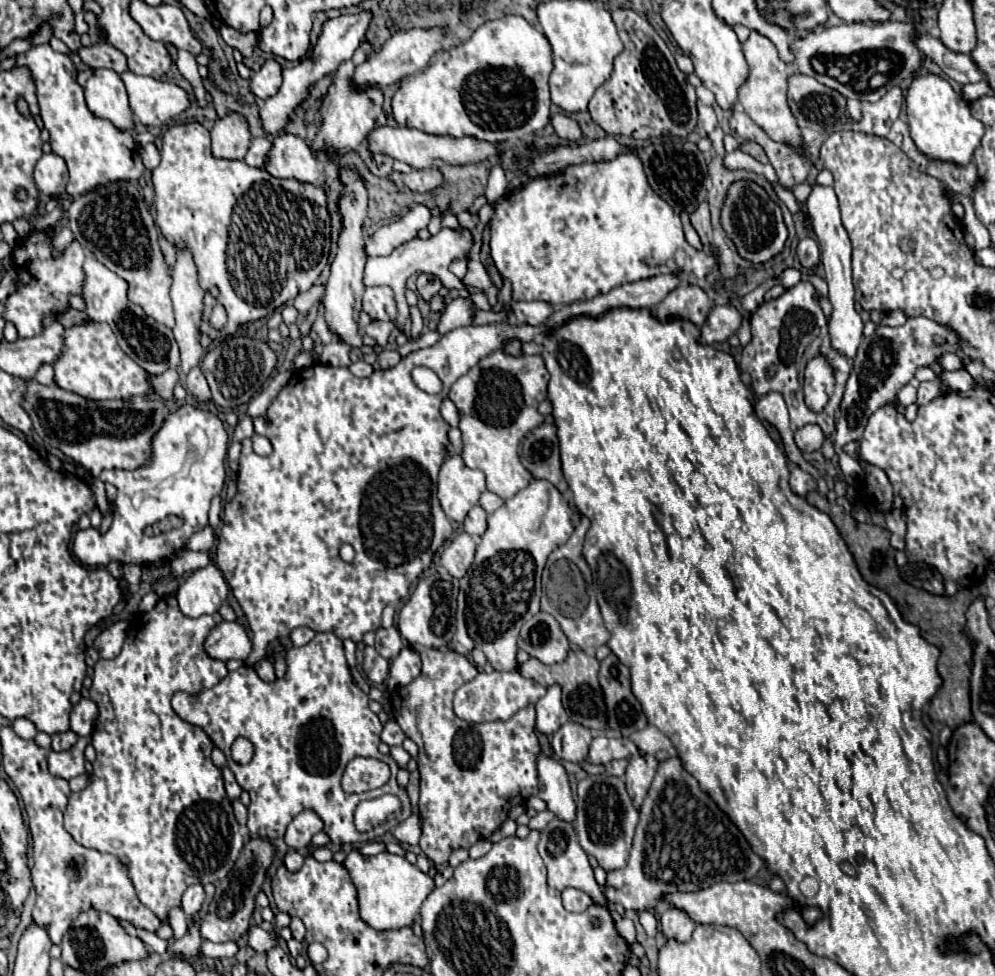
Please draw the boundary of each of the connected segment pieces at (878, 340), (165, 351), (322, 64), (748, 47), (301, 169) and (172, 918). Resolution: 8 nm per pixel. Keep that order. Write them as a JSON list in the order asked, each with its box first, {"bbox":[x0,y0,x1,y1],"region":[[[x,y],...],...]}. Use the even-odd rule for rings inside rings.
[{"bbox":[835,316,961,448],"region":[[[925,316],[907,318],[903,326],[877,326],[875,334],[865,336],[859,344],[853,370],[849,374],[843,400],[839,406],[839,416],[835,424],[835,446],[841,448],[851,440],[859,440],[863,430],[879,408],[897,402],[899,390],[911,382],[917,368],[935,364],[943,354],[961,350],[961,336],[951,328],[937,324]]]},{"bbox":[83,254,179,376],"region":[[[91,254],[87,256],[87,262],[85,262],[85,274],[87,274],[87,280],[85,280],[83,300],[87,302],[87,316],[93,322],[109,324],[113,334],[117,336],[121,350],[151,376],[159,376],[169,368],[177,368],[179,366],[179,348],[177,348],[171,328],[145,316],[143,308],[129,300],[127,282],[123,278],[119,278],[115,272],[107,270],[97,260],[93,260]]]},{"bbox":[259,12,369,134],"region":[[[359,12],[359,14],[351,14],[351,16],[341,16],[341,18],[327,20],[327,22],[323,24],[323,32],[321,32],[319,42],[317,42],[317,46],[315,46],[313,52],[311,52],[311,58],[301,60],[301,62],[299,62],[295,68],[291,68],[291,70],[283,70],[283,74],[281,74],[281,76],[283,76],[283,84],[281,84],[279,92],[277,92],[275,96],[271,96],[269,100],[263,102],[263,108],[261,108],[261,112],[259,112],[259,116],[261,116],[261,126],[263,126],[267,132],[273,132],[273,134],[279,132],[279,130],[285,126],[285,122],[287,122],[291,110],[305,98],[307,88],[309,88],[313,82],[317,82],[319,78],[323,78],[325,74],[335,72],[337,66],[339,66],[343,60],[349,60],[349,58],[355,54],[355,50],[357,50],[359,44],[361,44],[361,38],[363,38],[365,32],[367,32],[367,26],[369,26],[369,12]]]},{"bbox":[739,32,801,144],"region":[[[751,32],[749,40],[743,44],[743,54],[749,64],[749,80],[739,88],[739,102],[743,104],[745,112],[751,116],[755,124],[759,124],[773,140],[777,142],[791,142],[801,144],[801,130],[793,120],[789,106],[787,106],[787,76],[793,74],[793,66],[785,64],[777,56],[777,48],[765,38]]]},{"bbox":[263,134,319,184],"region":[[[293,134],[277,136],[273,140],[273,148],[267,154],[263,170],[275,178],[295,178],[313,184],[319,178],[317,158],[313,156],[307,142]]]},{"bbox":[167,908,187,938],"region":[[[171,908],[167,914],[167,924],[173,928],[175,938],[181,938],[187,932],[187,916],[181,908]]]}]

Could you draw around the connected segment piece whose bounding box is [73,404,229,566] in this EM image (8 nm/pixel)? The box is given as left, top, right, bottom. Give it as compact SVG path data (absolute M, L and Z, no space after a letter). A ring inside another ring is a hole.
M185 404L179 408L179 412L169 414L169 420L165 420L165 428L161 428L161 432L157 432L157 436L153 438L153 464L137 470L105 470L99 476L103 482L111 482L117 488L117 502L115 502L117 508L113 514L113 524L107 534L99 534L99 530L95 528L79 530L73 540L75 556L89 566L105 566L113 560L123 564L147 564L155 560L169 560L173 554L177 554L175 550L181 550L185 546L191 534L207 526L211 498L223 490L227 478L225 470L227 442L229 440L223 422L207 410ZM169 516L183 520L181 528L163 530L155 526L167 520Z

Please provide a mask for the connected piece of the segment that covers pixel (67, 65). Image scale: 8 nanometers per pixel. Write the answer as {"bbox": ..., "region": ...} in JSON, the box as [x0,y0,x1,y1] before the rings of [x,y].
{"bbox":[17,44,145,196],"region":[[[39,44],[33,46],[29,52],[19,54],[17,56],[17,64],[21,66],[29,66],[35,78],[35,86],[37,86],[37,98],[39,98],[39,108],[41,108],[41,118],[45,128],[51,132],[51,150],[55,154],[59,154],[61,158],[65,158],[67,168],[69,168],[69,184],[67,184],[67,194],[71,196],[81,196],[101,184],[107,182],[115,182],[115,180],[141,180],[145,166],[141,164],[139,158],[139,146],[133,140],[133,134],[127,130],[119,130],[113,122],[105,120],[105,118],[97,118],[85,104],[83,98],[83,88],[77,84],[75,76],[77,70],[71,62],[71,58],[67,54],[55,52],[49,44]]]}

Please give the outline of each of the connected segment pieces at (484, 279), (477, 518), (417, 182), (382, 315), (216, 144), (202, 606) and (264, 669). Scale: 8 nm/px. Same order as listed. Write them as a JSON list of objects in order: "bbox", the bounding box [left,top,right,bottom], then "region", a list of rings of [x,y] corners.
[{"bbox":[463,256,497,304],"region":[[[475,256],[475,258],[471,258],[469,260],[469,268],[467,268],[467,276],[463,278],[463,282],[465,284],[469,284],[469,286],[477,286],[477,288],[481,288],[487,296],[489,296],[489,300],[491,300],[491,304],[495,304],[495,296],[497,296],[497,286],[493,284],[493,280],[491,280],[491,276],[487,274],[487,270],[485,270],[485,266],[483,266],[483,262]]]},{"bbox":[463,506,487,538],"region":[[[473,506],[463,526],[465,526],[465,532],[469,532],[471,536],[477,536],[477,538],[483,536],[487,530],[487,512],[481,506]]]},{"bbox":[389,168,441,192],"region":[[[425,168],[425,170],[411,170],[409,174],[403,172],[391,172],[389,180],[401,186],[407,186],[413,192],[429,192],[435,190],[441,184],[441,172],[437,168]]]},{"bbox":[363,286,397,322],"region":[[[377,286],[377,288],[367,288],[363,294],[363,310],[381,322],[393,322],[397,320],[397,302],[395,294],[389,286]]]},{"bbox":[211,114,251,160],"region":[[[229,114],[215,122],[211,130],[211,150],[215,158],[243,160],[251,142],[247,122],[239,114]]]},{"bbox":[177,564,229,618],"region":[[[215,564],[195,570],[187,576],[177,590],[179,610],[189,618],[199,618],[203,614],[213,614],[225,602],[229,594],[229,584],[225,582],[221,570]]]},{"bbox":[255,658,275,682],"region":[[[263,658],[259,664],[255,664],[255,672],[257,672],[257,676],[259,676],[261,680],[267,680],[267,682],[275,680],[273,662],[271,662],[271,660],[267,660],[267,658]]]}]

